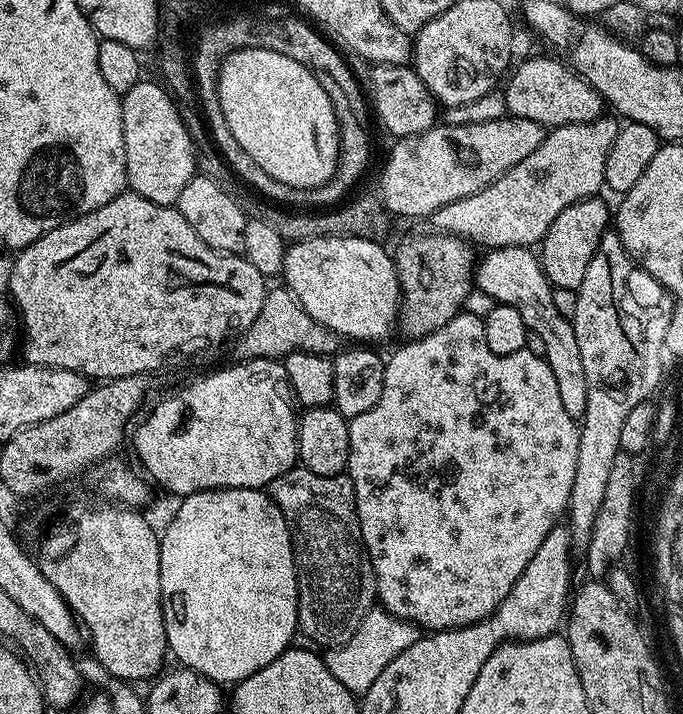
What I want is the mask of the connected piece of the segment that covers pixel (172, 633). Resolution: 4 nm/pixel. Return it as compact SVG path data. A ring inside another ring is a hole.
M211 488L205 492L195 492L189 496L183 497L179 501L180 504L176 508L176 513L172 516L172 521L165 526L164 532L160 536L160 597L162 598L162 610L164 611L164 625L166 626L166 638L168 639L168 651L174 657L177 656L179 663L185 668L194 670L198 674L202 674L206 678L210 678L221 686L235 686L240 681L246 679L250 674L254 674L258 670L262 670L262 666L270 666L270 662L274 662L274 658L278 658L278 654L282 654L293 643L292 635L298 632L298 582L296 581L296 559L292 553L292 535L288 529L286 518L282 514L282 510L276 505L276 501L268 495L267 491L259 488Z

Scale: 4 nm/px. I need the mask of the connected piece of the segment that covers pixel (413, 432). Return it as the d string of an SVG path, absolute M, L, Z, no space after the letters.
M461 311L459 316L454 317L450 322L446 322L446 326L442 326L430 334L409 339L392 357L389 355L384 362L382 398L378 398L378 402L374 406L370 406L370 410L366 410L366 414L358 414L348 420L350 454L348 455L346 474L352 479L352 485L354 486L356 513L362 530L364 548L368 552L372 569L376 575L376 595L379 603L387 612L394 614L400 620L409 620L410 623L416 625L417 629L433 632L441 632L447 628L465 628L467 624L476 624L480 620L485 620L502 602L502 598L506 598L506 594L510 594L514 582L518 582L518 578L522 574L522 570L526 570L530 558L534 558L534 554L538 554L538 546L542 546L546 534L550 534L550 530L557 527L565 519L568 503L570 502L570 490L574 490L574 470L578 470L580 426L577 417L566 414L566 406L562 406L562 398L558 394L558 382L554 378L554 370L550 370L550 366L543 355L535 352L525 350L514 354L502 354L501 356L494 354L494 350L490 350L490 346L486 346L486 330L484 329L483 319L479 315L475 316L474 313L468 311Z

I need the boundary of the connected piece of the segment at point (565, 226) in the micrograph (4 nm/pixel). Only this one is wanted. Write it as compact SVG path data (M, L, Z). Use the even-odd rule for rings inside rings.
M600 198L579 200L574 206L566 206L554 222L550 222L550 230L546 230L542 243L538 248L540 267L544 269L548 283L553 288L574 288L582 286L582 278L586 278L586 269L590 267L590 258L598 250L602 242L602 234L610 228L610 208Z

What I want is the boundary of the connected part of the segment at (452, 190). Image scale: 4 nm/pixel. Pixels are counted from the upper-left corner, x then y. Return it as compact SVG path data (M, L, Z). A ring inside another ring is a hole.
M505 115L503 119L468 125L440 122L422 134L399 137L380 172L380 201L396 216L431 217L442 206L494 183L522 158L530 158L542 146L545 135L544 125Z

